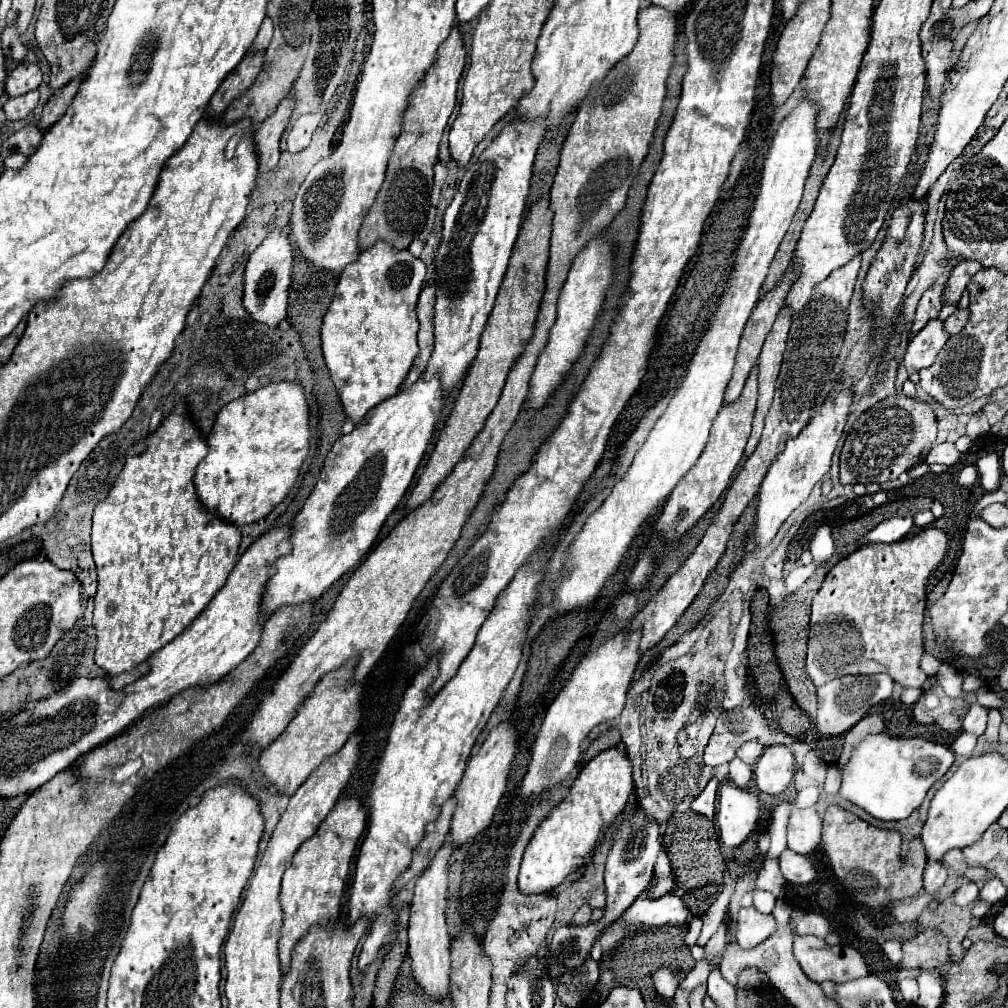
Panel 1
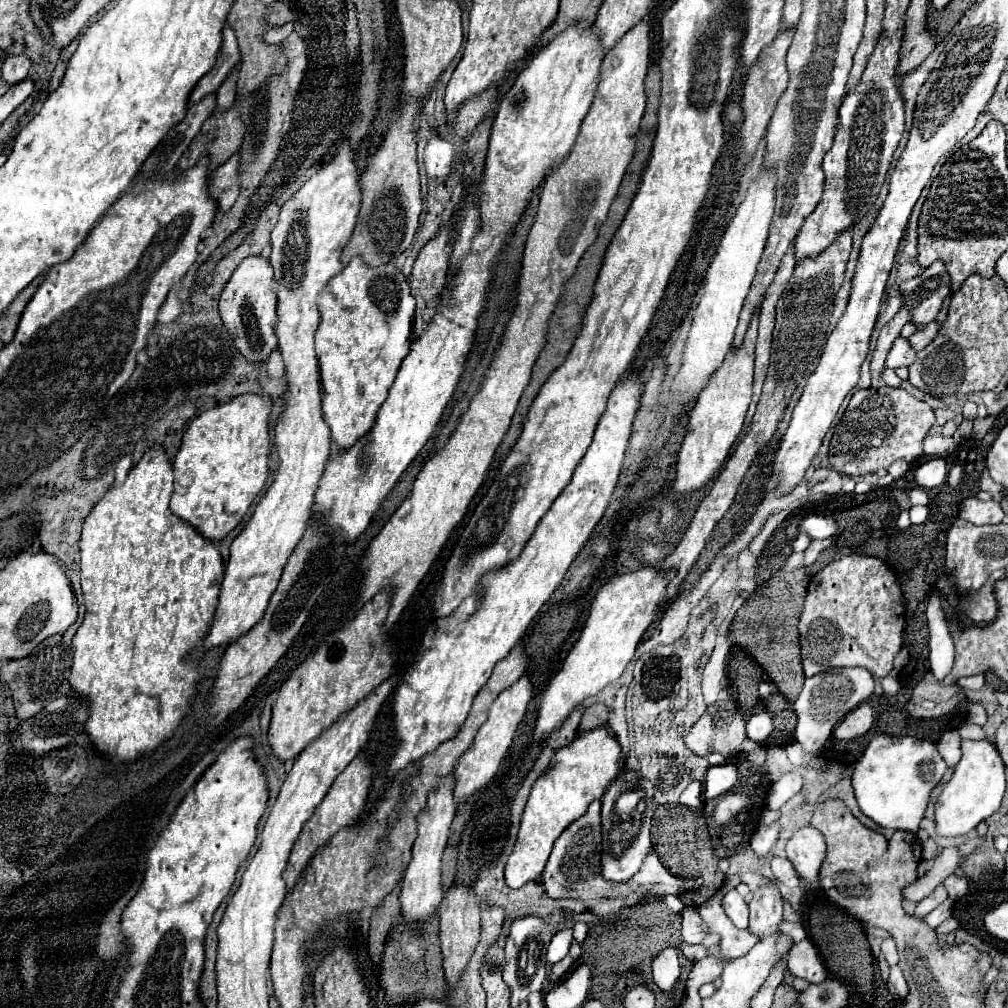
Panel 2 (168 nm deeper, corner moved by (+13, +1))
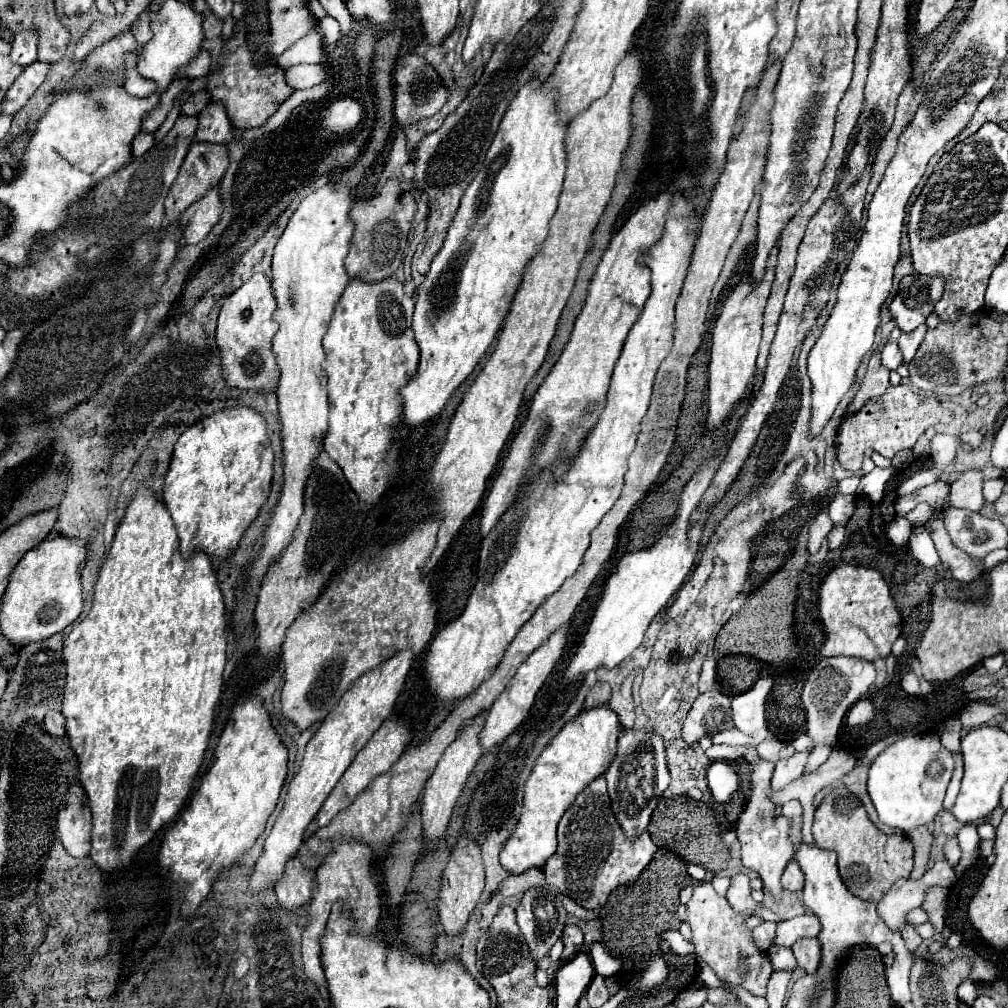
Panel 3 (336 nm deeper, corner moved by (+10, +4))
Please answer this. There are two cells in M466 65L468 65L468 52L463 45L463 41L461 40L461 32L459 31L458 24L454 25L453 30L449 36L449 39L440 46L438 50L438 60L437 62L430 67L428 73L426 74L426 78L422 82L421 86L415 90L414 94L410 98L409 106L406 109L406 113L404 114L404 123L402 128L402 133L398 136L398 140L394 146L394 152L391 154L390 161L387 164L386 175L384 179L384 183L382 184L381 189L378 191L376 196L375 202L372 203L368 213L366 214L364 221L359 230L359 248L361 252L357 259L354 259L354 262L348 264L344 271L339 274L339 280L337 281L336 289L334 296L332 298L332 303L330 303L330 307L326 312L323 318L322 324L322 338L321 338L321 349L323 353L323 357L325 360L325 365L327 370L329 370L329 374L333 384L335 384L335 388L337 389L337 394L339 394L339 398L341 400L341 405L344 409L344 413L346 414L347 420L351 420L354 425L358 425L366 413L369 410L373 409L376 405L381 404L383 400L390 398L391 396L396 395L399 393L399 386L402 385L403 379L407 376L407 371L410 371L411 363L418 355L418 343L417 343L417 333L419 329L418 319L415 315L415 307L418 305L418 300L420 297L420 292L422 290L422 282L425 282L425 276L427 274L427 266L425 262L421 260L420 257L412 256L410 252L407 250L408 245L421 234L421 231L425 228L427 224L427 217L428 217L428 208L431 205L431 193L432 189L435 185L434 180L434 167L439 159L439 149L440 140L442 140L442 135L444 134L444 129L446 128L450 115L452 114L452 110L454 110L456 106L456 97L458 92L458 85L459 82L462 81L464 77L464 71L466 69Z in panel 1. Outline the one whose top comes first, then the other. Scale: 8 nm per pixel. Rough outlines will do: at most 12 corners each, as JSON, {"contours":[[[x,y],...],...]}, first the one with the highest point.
{"contours":[[[458,24],[410,98],[359,248],[427,224],[468,52]],[[377,240],[338,276],[321,349],[354,425],[418,355],[425,262]]]}

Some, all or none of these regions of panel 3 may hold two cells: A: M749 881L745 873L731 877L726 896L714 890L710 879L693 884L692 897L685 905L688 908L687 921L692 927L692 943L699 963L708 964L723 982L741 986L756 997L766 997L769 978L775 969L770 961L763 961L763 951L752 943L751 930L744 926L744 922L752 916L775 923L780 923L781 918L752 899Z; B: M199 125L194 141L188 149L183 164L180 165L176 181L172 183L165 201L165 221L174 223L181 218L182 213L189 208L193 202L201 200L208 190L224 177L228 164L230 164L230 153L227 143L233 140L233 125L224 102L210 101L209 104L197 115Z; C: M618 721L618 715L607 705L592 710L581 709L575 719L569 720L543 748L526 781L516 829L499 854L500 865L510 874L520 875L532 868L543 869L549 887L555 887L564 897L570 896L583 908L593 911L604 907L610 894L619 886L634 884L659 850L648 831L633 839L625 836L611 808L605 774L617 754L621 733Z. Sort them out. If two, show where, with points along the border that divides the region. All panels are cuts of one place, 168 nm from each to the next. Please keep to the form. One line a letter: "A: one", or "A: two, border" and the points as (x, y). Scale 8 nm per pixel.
A: two, border (725, 896), (727, 903), (735, 911), (747, 917)
B: two, border (194, 141), (209, 140), (216, 143), (226, 143)
C: two, border (604, 776), (599, 775), (591, 781), (561, 815), (556, 828), (556, 849), (543, 868)

